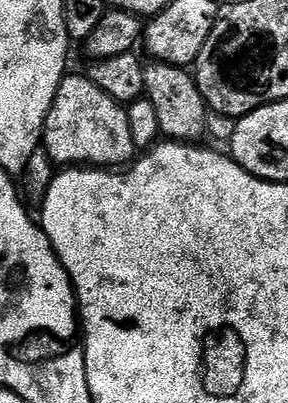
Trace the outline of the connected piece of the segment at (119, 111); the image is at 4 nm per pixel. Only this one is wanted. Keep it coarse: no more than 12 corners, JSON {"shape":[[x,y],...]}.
{"shape":[[86,74],[62,80],[41,147],[58,166],[136,156],[126,108]]}

